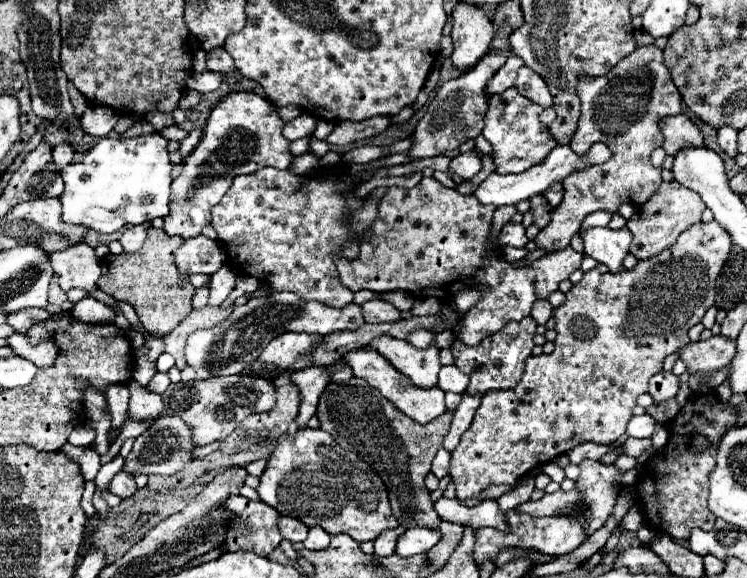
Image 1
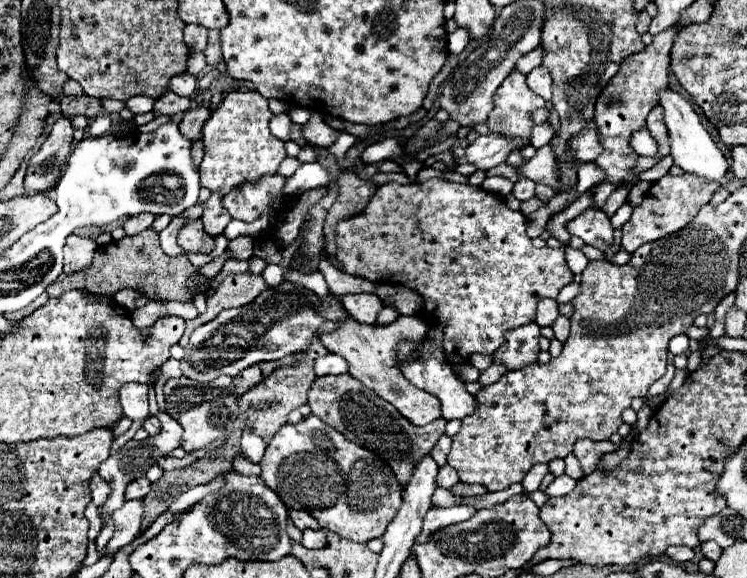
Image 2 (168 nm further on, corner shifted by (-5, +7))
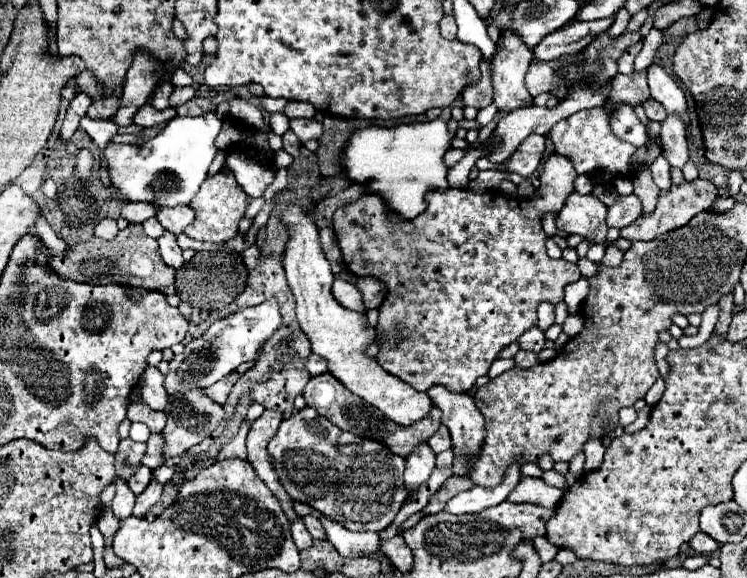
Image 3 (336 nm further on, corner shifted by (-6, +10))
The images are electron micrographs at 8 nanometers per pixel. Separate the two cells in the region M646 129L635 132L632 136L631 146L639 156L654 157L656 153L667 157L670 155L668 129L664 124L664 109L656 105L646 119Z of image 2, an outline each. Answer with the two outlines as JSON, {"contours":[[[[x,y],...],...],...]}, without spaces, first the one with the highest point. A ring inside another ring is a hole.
{"contours":[[[[660,104],[656,105],[656,107],[648,113],[646,123],[646,130],[651,133],[655,142],[658,142],[658,155],[662,155],[662,157],[670,155],[671,150],[668,138],[668,129],[666,128],[666,124],[664,124],[664,109],[662,109]]],[[[640,130],[632,136],[631,146],[639,156],[654,157],[658,151],[658,142],[648,130]]]]}

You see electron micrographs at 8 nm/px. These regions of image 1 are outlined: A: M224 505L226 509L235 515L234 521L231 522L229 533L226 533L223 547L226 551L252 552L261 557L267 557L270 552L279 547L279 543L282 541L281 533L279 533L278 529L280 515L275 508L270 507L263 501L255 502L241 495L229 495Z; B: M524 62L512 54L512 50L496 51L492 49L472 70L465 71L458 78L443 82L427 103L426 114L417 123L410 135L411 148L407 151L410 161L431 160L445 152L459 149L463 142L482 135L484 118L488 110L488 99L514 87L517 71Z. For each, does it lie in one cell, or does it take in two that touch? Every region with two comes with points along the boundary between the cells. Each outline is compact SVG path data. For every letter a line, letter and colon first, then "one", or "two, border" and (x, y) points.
A: one
B: two, border (511, 52), (505, 62), (487, 81), (487, 85), (483, 89), (487, 99)

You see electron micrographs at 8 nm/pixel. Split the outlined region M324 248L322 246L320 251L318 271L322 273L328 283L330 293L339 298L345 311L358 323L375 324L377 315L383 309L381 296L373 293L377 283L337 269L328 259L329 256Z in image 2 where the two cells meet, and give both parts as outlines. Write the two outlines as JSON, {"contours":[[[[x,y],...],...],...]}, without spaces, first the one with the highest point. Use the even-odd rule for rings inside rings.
{"contours":[[[[322,246],[320,251],[320,264],[318,265],[318,271],[322,273],[326,283],[328,283],[328,289],[334,296],[342,296],[348,293],[373,293],[375,291],[377,283],[374,281],[368,281],[368,279],[362,279],[362,277],[356,277],[349,275],[348,273],[339,270],[332,264],[327,252]]],[[[348,293],[338,298],[341,301],[341,305],[344,306],[345,311],[354,320],[362,324],[375,324],[377,315],[383,309],[381,296],[377,296],[374,293]]]]}

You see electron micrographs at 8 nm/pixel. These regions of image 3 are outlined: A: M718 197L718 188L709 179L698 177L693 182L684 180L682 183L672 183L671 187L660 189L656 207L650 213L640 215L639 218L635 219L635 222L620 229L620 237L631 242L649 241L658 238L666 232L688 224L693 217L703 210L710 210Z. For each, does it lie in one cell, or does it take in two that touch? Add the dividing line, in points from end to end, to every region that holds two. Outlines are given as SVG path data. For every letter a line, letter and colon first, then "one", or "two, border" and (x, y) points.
A: one

